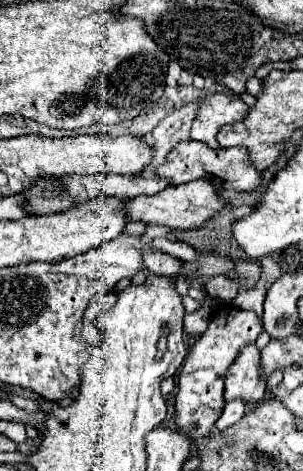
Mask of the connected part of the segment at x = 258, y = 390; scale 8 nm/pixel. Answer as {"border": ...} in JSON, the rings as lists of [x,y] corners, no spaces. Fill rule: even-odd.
{"border":[[[248,344],[236,356],[234,366],[230,366],[230,374],[224,380],[224,398],[230,402],[234,398],[242,398],[244,402],[256,404],[264,398],[264,378],[262,378],[262,364],[260,364],[260,350],[256,344]]]}

